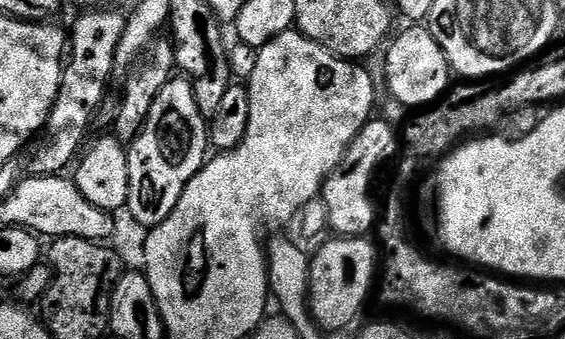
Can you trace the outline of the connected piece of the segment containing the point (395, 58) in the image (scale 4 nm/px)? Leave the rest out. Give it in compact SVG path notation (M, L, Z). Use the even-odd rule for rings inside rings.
M410 26L407 32L396 36L385 49L387 90L400 103L414 108L410 110L422 110L427 106L437 105L441 101L438 99L445 94L446 87L450 84L450 76L452 77L452 69L446 61L444 50L438 45L436 38L432 38L429 27L426 26Z

